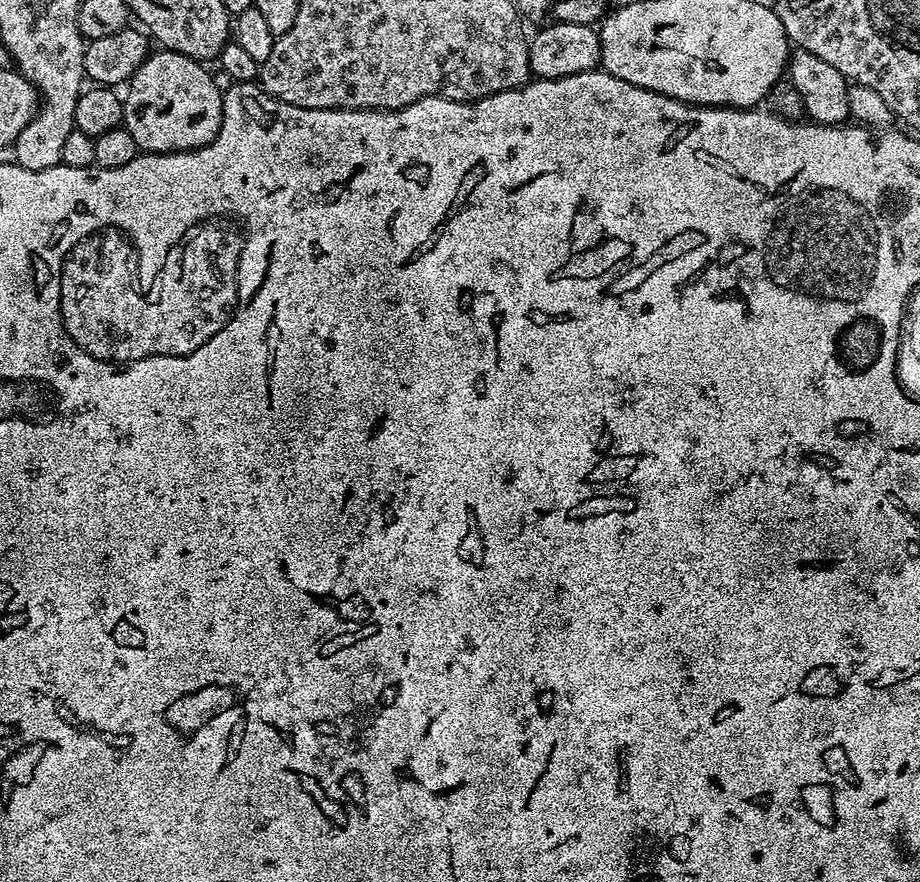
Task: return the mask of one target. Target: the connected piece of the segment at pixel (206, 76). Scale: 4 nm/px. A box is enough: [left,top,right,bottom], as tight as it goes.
[123,50,224,153]

